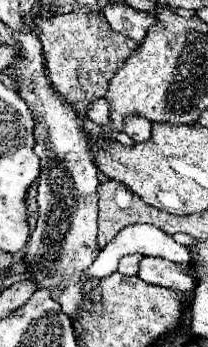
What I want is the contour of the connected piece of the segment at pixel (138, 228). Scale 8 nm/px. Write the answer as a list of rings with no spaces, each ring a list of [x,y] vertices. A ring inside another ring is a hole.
[[[136,224],[136,226],[128,226],[128,228],[124,228],[104,250],[100,250],[100,254],[98,254],[98,260],[96,262],[92,262],[92,268],[86,268],[84,272],[82,272],[82,276],[80,276],[80,282],[84,282],[84,284],[88,284],[90,280],[100,280],[100,278],[106,278],[106,276],[110,276],[110,274],[114,274],[116,272],[116,268],[118,268],[118,262],[120,262],[120,258],[122,256],[126,256],[126,254],[142,254],[142,256],[160,256],[160,258],[166,258],[166,260],[170,260],[170,262],[176,262],[176,264],[188,264],[190,262],[190,252],[184,248],[184,246],[180,246],[178,242],[174,242],[174,238],[172,236],[168,236],[168,234],[164,234],[162,230],[158,230],[158,228],[154,228],[154,226],[150,226],[150,224]]]

